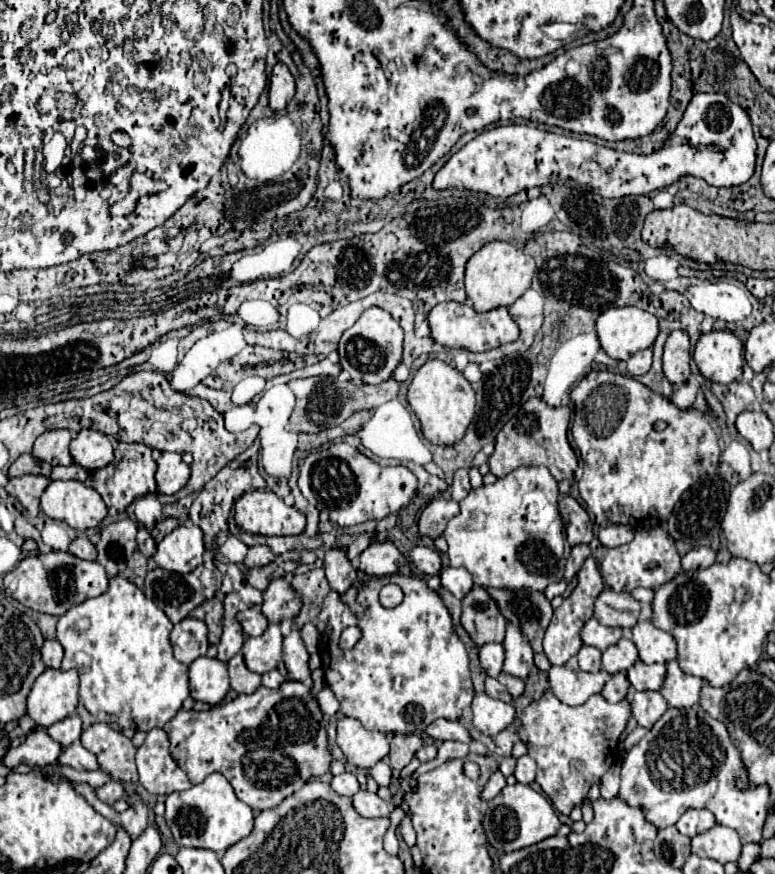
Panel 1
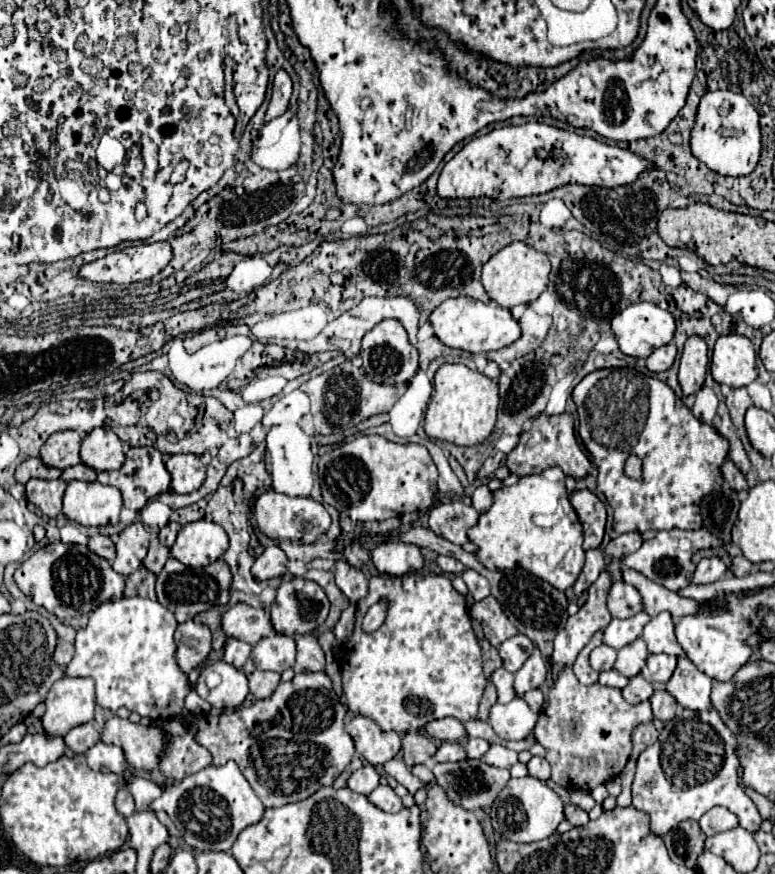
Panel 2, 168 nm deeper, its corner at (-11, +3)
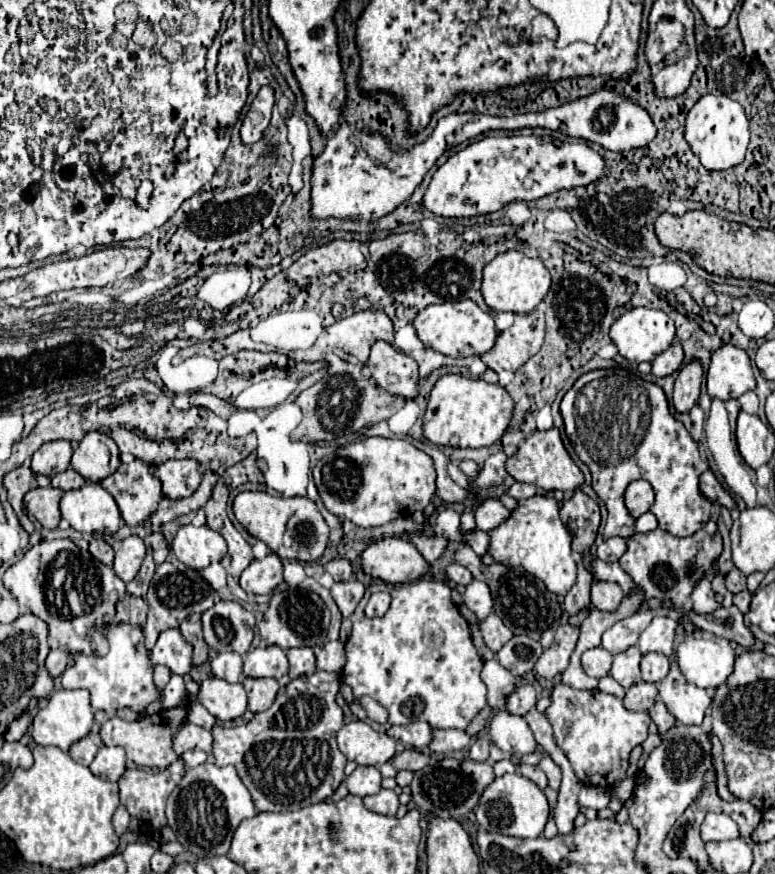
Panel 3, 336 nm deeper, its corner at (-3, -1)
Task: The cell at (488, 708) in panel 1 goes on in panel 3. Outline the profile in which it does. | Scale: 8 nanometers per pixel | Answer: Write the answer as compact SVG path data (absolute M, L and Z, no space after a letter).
M498 710L490 720L490 740L510 756L530 754L536 750L536 740L524 716L514 716L508 710Z

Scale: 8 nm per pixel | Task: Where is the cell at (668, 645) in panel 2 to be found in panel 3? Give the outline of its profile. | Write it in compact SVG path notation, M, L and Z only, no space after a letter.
M656 616L652 618L650 626L640 634L638 640L638 648L642 654L648 652L658 652L664 656L672 656L674 654L674 628L676 628L676 620L668 618L668 616Z

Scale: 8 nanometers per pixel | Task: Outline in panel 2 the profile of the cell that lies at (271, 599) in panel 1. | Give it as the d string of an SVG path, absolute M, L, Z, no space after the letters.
M306 578L284 580L276 592L276 602L272 604L270 610L272 626L276 632L284 632L286 636L308 634L324 624L324 620L328 618L328 610L330 610L330 602L326 598L326 592L316 582L310 582Z

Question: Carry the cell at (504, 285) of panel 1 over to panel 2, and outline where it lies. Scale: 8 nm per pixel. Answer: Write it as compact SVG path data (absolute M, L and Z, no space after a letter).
M512 242L500 252L496 252L482 270L482 284L488 296L504 308L512 308L516 304L530 304L534 302L548 286L550 274L550 260L544 252L538 252L524 242Z

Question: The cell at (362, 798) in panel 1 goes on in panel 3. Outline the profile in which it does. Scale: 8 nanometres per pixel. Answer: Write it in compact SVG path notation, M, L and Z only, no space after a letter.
M380 790L374 796L364 798L364 806L376 814L386 814L386 816L396 816L396 810L400 806L398 796L394 790Z

